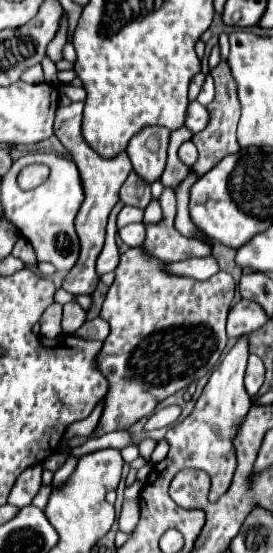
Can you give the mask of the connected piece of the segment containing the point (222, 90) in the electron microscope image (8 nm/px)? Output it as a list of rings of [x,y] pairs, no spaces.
[[[224,60],[210,74],[212,74],[214,84],[216,84],[216,96],[206,106],[206,110],[210,114],[210,122],[208,122],[208,126],[204,130],[200,130],[200,132],[196,132],[192,136],[192,142],[198,148],[198,160],[192,166],[192,170],[198,176],[202,176],[208,170],[212,170],[224,156],[236,154],[240,150],[240,146],[236,142],[236,126],[238,126],[238,118],[240,118],[240,104],[238,104],[238,98],[236,98],[236,82],[234,82],[234,78],[230,74],[230,68],[228,68],[228,64]]]

